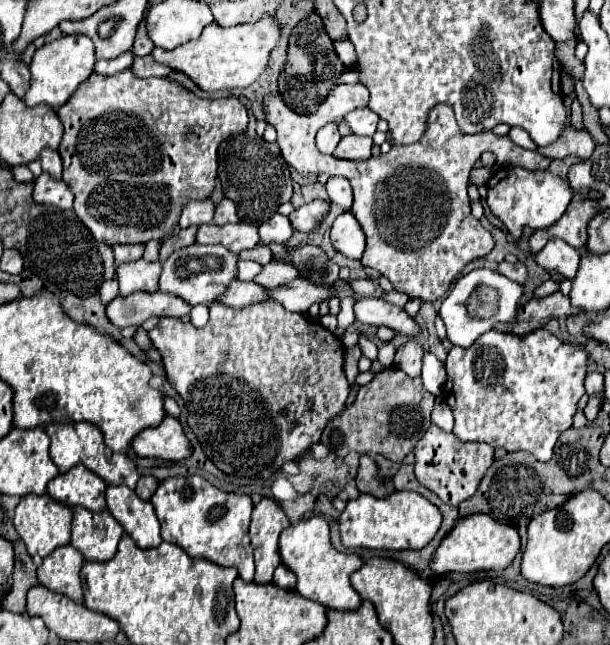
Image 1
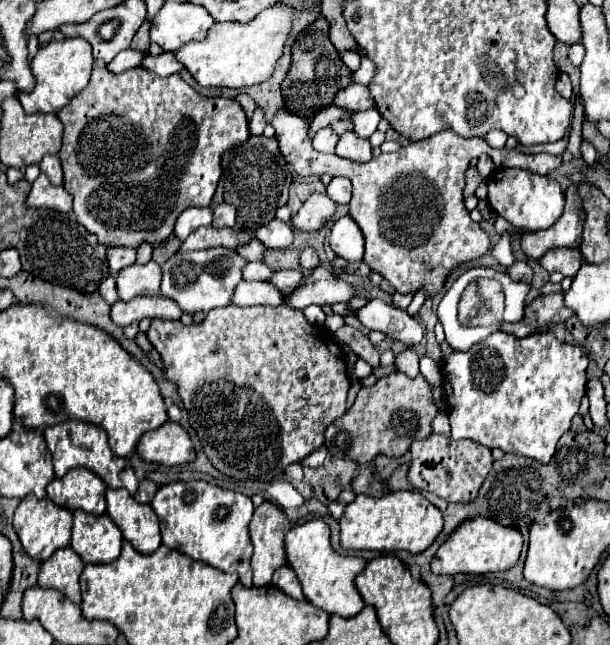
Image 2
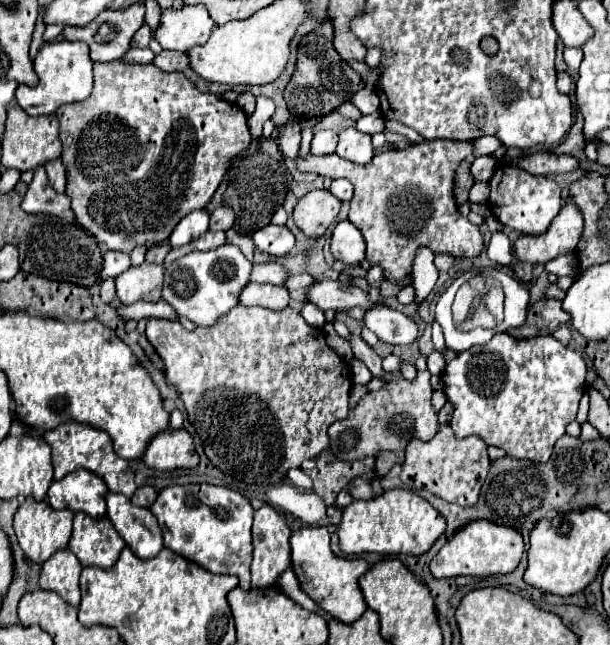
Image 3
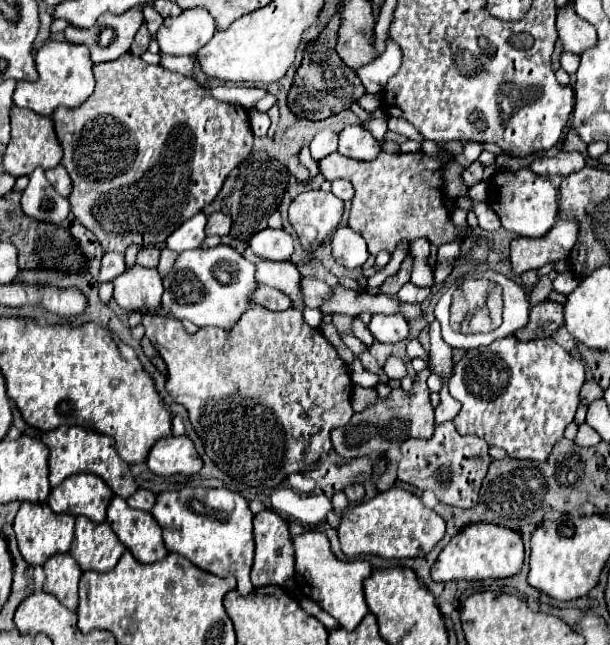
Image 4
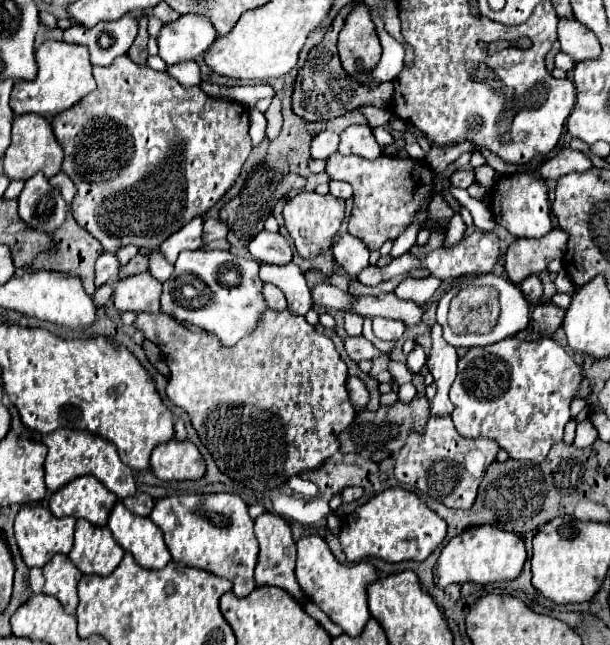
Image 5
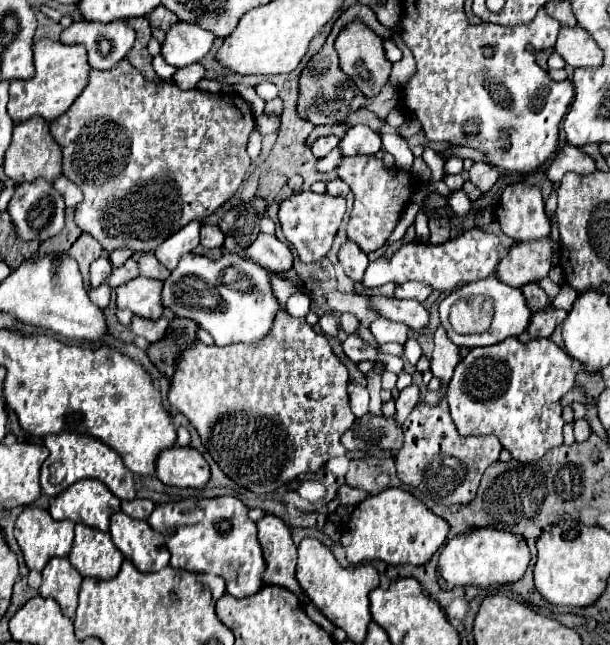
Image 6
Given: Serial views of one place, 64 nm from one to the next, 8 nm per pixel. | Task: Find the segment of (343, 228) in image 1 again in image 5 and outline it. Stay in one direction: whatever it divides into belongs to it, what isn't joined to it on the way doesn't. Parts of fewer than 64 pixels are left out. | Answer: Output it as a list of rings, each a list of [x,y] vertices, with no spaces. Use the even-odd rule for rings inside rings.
[[[344,234],[340,240],[334,242],[334,260],[352,276],[356,278],[368,266],[370,252],[366,246],[350,234]]]

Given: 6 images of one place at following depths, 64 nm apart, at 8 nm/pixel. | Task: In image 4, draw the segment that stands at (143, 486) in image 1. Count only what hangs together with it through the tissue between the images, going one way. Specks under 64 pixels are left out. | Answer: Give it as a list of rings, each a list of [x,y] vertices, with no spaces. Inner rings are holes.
[[[138,490],[138,492],[136,492],[134,496],[130,496],[126,502],[128,502],[128,506],[132,506],[132,508],[150,512],[152,506],[154,506],[154,500],[156,500],[156,496],[154,496],[150,490]]]

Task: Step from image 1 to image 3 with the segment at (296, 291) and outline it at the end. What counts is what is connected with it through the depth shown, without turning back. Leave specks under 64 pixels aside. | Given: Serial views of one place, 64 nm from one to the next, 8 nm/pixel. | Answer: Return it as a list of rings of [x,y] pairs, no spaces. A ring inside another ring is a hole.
[[[320,280],[308,292],[310,302],[314,302],[322,312],[350,310],[350,308],[372,308],[372,300],[364,290],[354,284],[342,284],[338,280]]]

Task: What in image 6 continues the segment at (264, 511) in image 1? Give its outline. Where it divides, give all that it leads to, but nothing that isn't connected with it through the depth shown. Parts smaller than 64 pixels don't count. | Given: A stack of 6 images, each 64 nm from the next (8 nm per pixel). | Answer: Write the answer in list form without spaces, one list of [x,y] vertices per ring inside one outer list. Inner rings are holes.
[[[264,514],[258,522],[258,540],[262,544],[266,560],[266,584],[276,584],[288,588],[294,594],[300,594],[302,588],[294,578],[296,570],[296,546],[290,536],[290,528],[272,514]]]

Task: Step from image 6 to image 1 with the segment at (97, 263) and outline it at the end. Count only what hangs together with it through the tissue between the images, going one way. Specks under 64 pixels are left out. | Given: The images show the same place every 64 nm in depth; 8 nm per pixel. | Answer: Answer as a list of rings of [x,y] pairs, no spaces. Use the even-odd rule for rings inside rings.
[[[126,244],[126,246],[112,246],[114,256],[116,256],[116,266],[124,264],[124,262],[132,262],[138,260],[144,252],[144,244]]]

